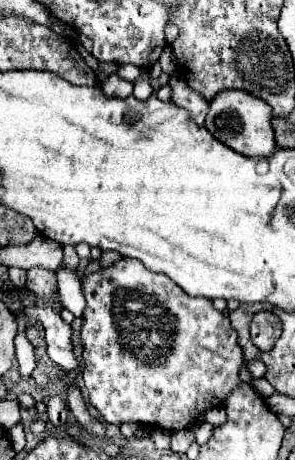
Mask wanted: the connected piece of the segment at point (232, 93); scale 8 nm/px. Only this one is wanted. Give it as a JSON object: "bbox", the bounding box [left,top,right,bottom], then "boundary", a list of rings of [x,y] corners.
{"bbox":[205,90,277,156],"boundary":[[[225,90],[211,100],[205,126],[219,142],[237,150],[243,156],[271,156],[277,148],[271,118],[271,106],[261,102],[261,98],[245,94],[241,90]]]}

